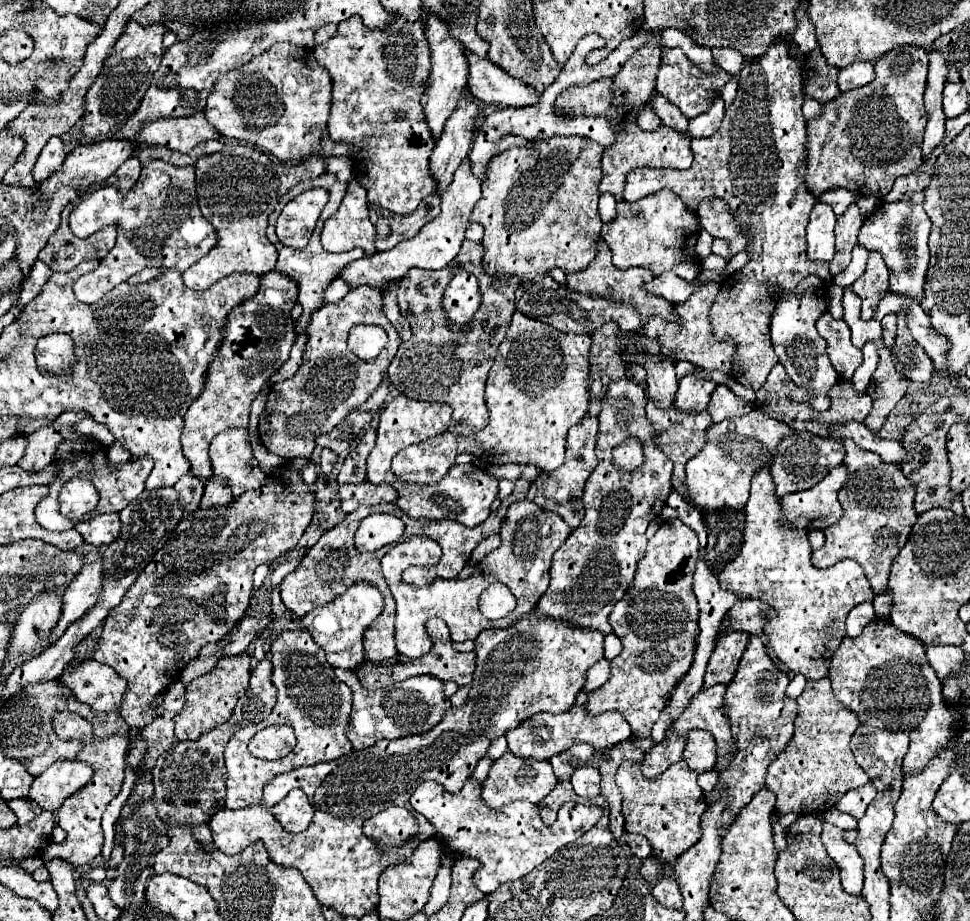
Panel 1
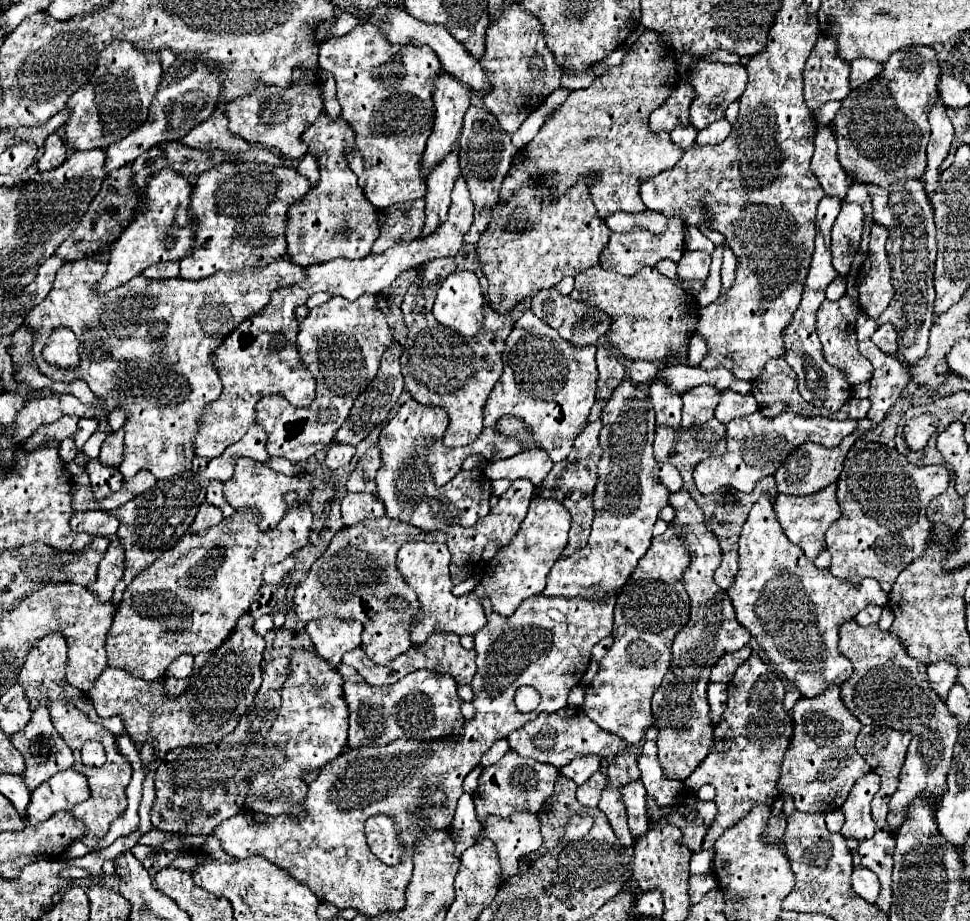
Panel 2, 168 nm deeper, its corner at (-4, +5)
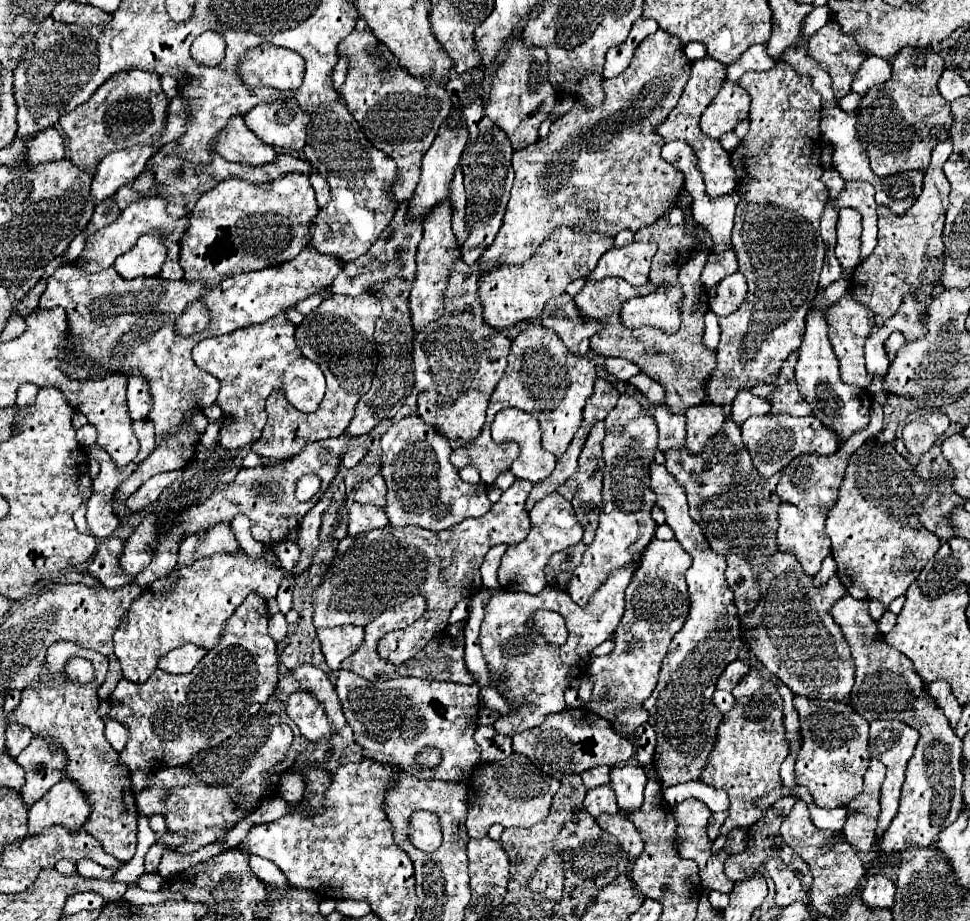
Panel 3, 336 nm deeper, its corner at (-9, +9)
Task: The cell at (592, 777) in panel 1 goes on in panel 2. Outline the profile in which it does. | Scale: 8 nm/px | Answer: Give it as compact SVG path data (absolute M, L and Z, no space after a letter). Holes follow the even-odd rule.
M601 771L593 773L593 777L589 777L589 781L585 781L585 785L577 787L577 801L581 805L587 805L587 807L597 807L601 791L605 787L605 781L607 779L605 779L605 775Z

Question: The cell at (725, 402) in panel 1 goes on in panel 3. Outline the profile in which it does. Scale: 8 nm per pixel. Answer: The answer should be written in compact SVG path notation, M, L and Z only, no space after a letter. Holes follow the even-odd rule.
M742 391L736 395L732 403L732 419L742 425L752 415L766 415L770 413L770 401L758 395L752 395L750 391Z

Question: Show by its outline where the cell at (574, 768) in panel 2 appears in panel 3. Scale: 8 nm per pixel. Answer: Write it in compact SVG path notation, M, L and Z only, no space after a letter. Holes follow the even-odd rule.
M600 765L600 767L596 767L596 769L590 769L590 771L582 773L580 777L582 777L582 781L584 781L584 785L586 785L588 789L594 789L594 787L598 787L598 785L606 785L606 783L608 783L608 773L610 773L610 767Z

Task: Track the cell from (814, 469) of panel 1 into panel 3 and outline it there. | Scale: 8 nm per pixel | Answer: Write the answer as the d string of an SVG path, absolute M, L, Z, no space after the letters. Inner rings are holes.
M874 403L872 407L872 415L870 415L870 425L860 431L854 433L846 443L842 443L842 447L838 447L838 451L834 455L800 455L796 457L784 471L782 471L782 479L776 487L776 493L782 501L792 503L796 507L808 507L808 505L818 505L818 507L828 507L832 509L838 501L838 491L840 491L840 483L844 479L844 471L848 465L850 455L874 433L878 433L882 429L882 405Z

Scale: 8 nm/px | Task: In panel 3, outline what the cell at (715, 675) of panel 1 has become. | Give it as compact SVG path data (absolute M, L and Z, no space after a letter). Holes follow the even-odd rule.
M736 659L736 661L732 661L732 663L724 669L724 673L720 675L716 687L718 687L718 689L724 689L724 691L732 691L732 689L738 685L738 681L740 681L748 671L750 671L750 665Z

